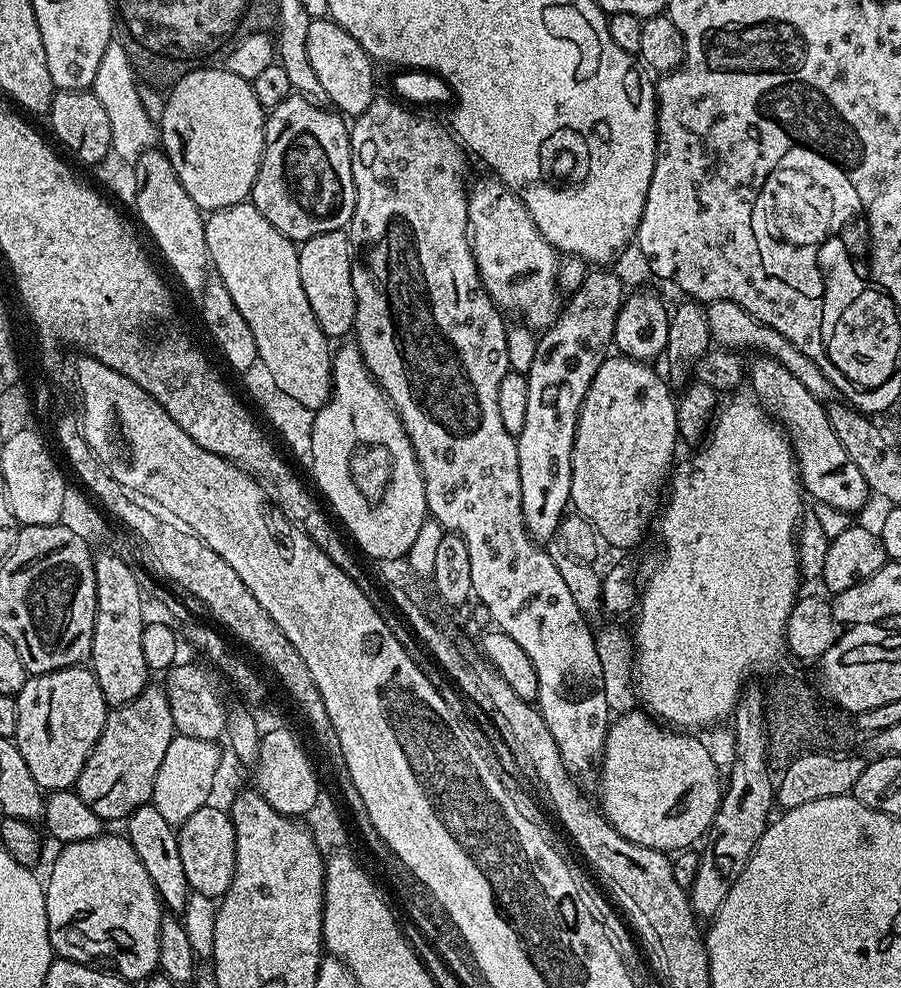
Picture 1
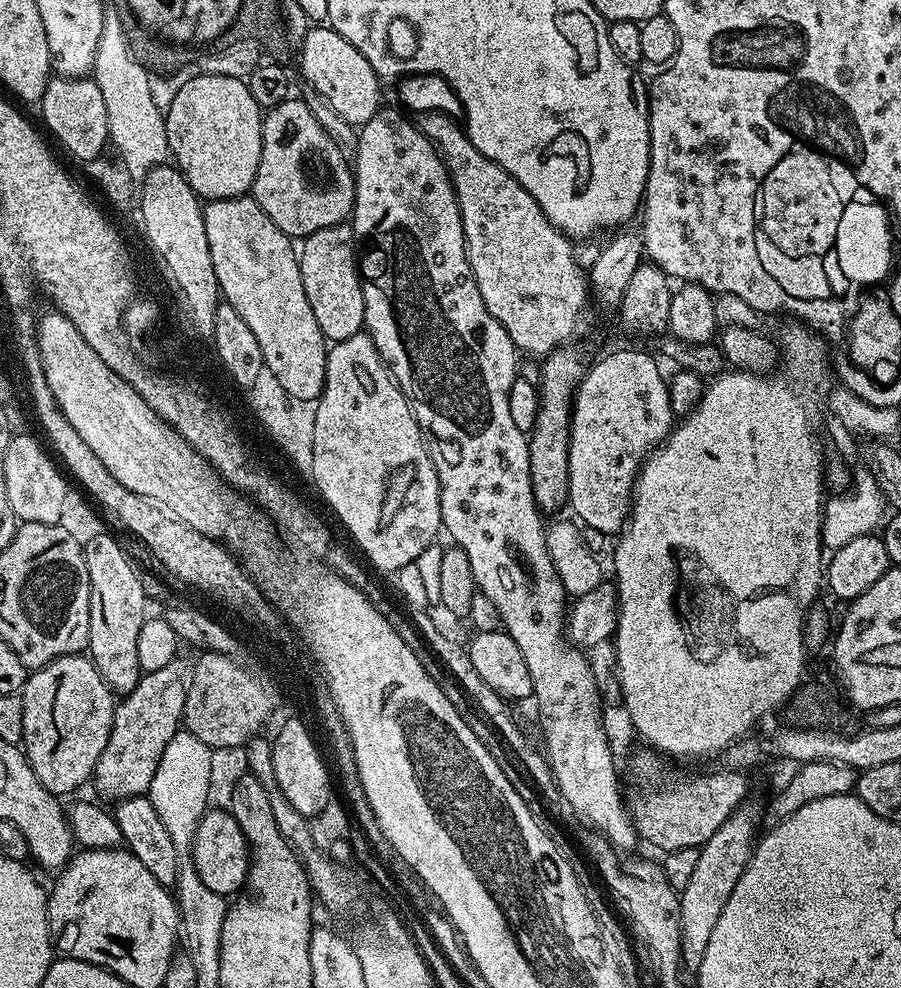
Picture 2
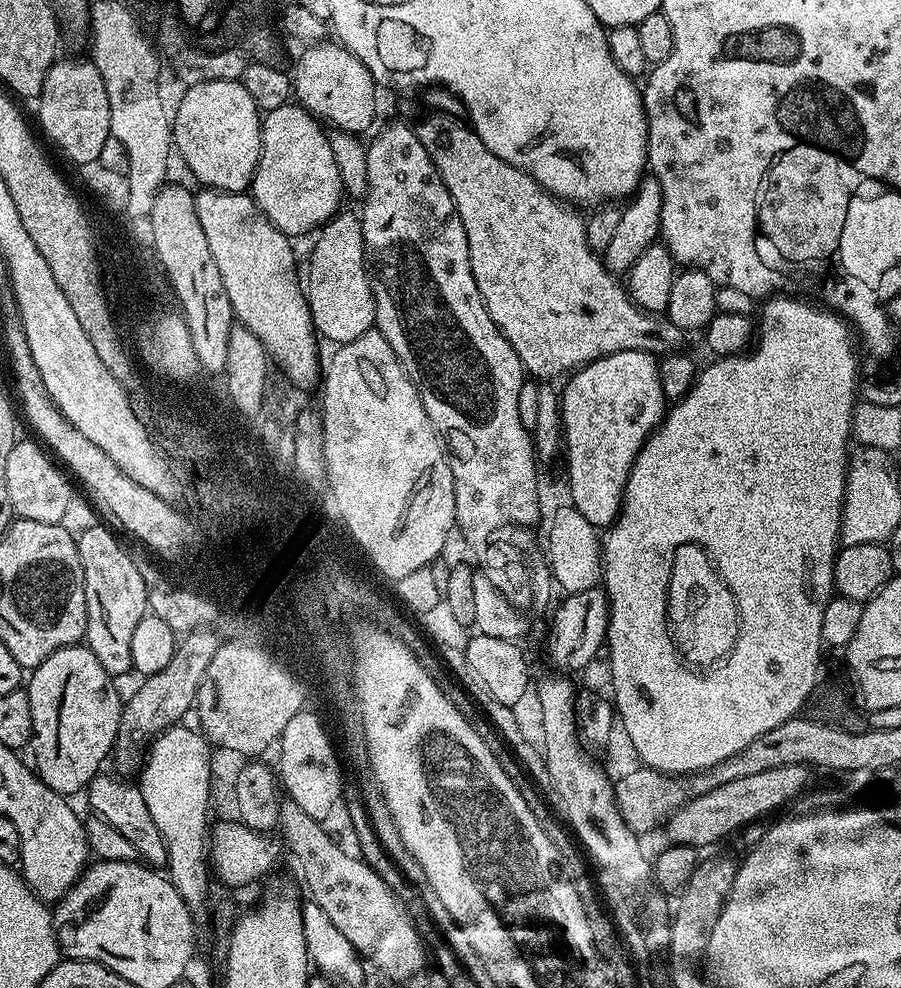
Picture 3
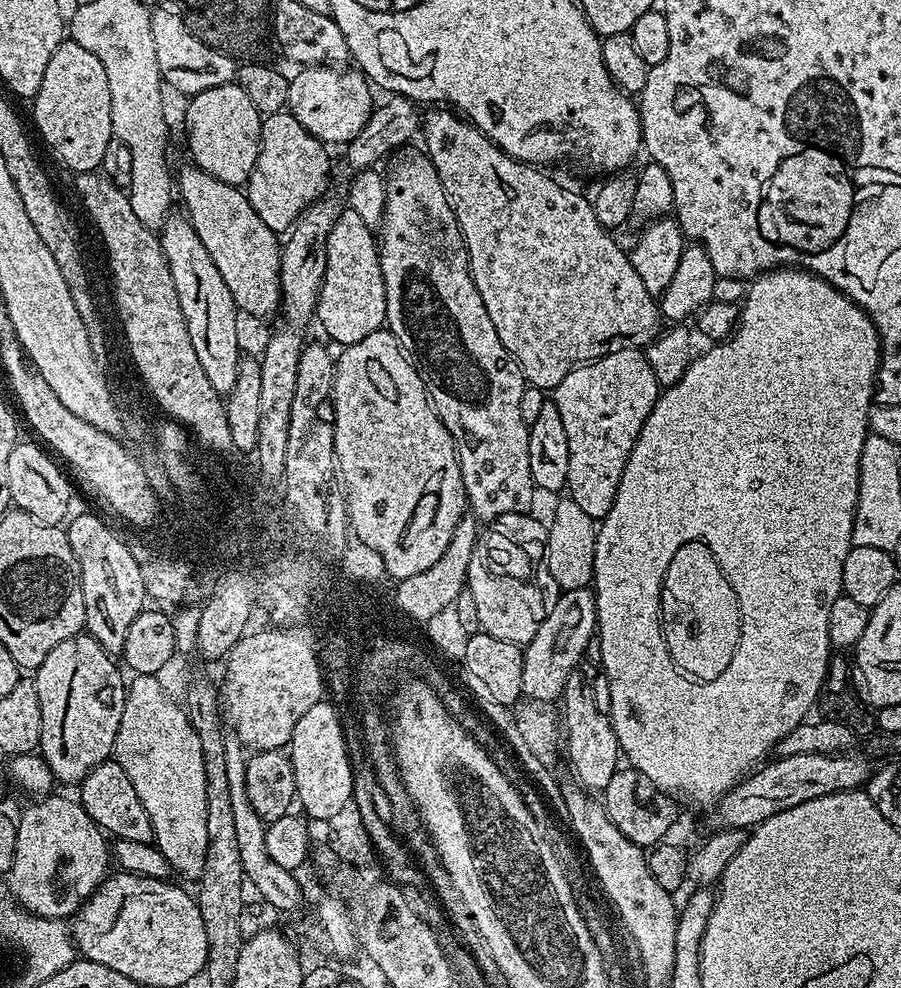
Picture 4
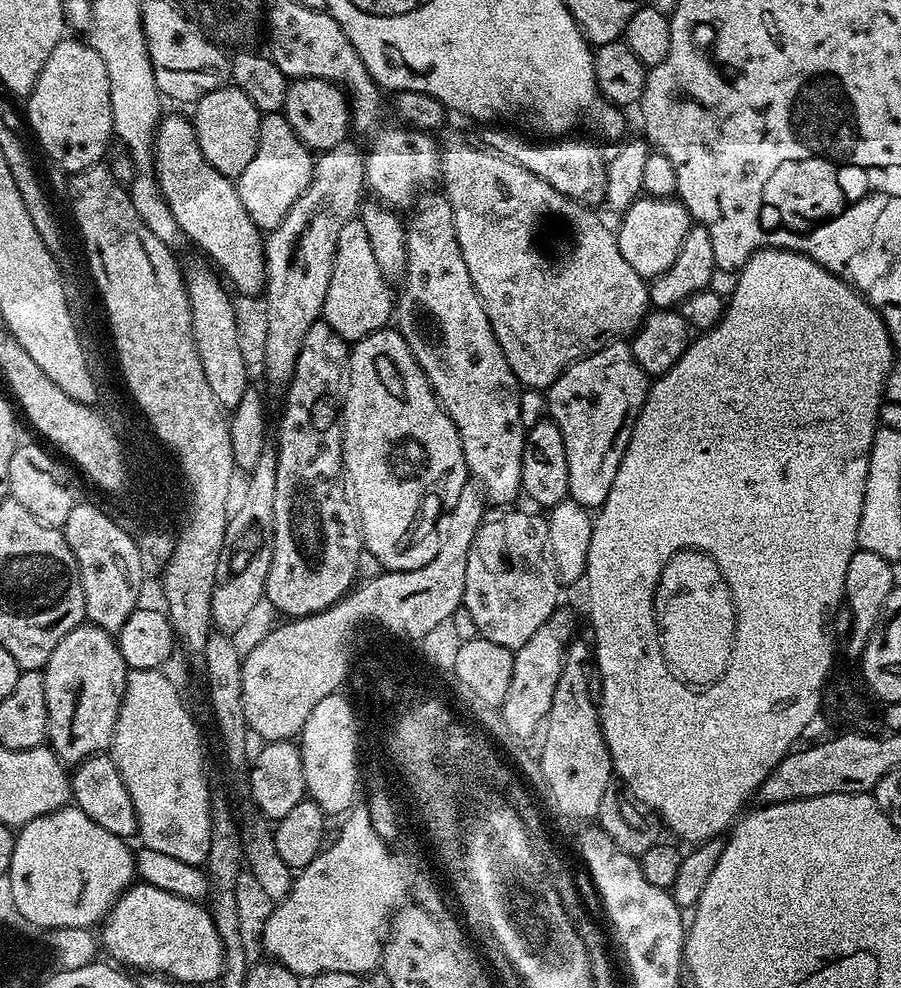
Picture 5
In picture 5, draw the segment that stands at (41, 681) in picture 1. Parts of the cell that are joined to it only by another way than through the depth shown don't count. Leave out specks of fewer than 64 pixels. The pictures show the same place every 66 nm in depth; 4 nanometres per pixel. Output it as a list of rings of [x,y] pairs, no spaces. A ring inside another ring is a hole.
[[[87,622],[78,625],[58,646],[54,646],[54,654],[50,654],[48,663],[42,669],[44,673],[44,689],[48,703],[48,738],[56,757],[65,765],[75,766],[87,756],[99,756],[112,743],[112,735],[118,722],[120,703],[128,681],[128,663],[122,658],[117,637],[111,632],[102,630],[96,624]]]

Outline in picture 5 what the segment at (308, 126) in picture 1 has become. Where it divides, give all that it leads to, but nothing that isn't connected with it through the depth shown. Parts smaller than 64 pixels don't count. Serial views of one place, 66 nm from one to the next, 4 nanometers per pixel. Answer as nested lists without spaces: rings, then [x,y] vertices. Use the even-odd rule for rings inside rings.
[[[283,111],[261,115],[260,133],[256,139],[254,158],[250,158],[250,166],[246,166],[246,170],[242,170],[242,174],[235,177],[234,180],[238,198],[242,198],[242,206],[246,206],[246,214],[250,214],[252,221],[265,233],[273,232],[282,222],[282,218],[286,218],[290,206],[294,206],[294,202],[298,202],[302,190],[306,190],[306,186],[310,186],[310,178],[315,169],[316,162],[312,149],[300,141],[298,134],[294,134]]]

